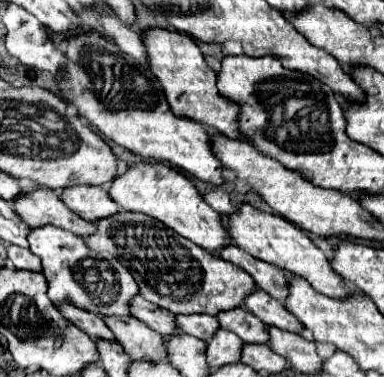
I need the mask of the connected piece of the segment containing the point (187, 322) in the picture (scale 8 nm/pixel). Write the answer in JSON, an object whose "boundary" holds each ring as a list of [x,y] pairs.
{"boundary":[[[207,315],[177,317],[177,321],[179,321],[179,329],[183,329],[183,333],[193,335],[201,341],[209,341],[215,335],[215,331],[221,327],[215,317],[207,317]]]}

